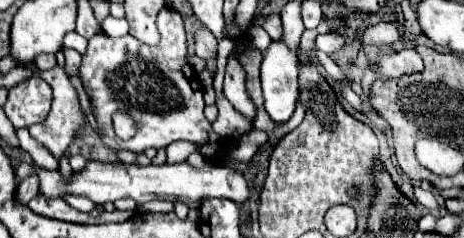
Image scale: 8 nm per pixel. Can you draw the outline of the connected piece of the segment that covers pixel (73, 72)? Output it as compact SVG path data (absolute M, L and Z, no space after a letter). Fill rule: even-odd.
M65 50L65 72L69 76L79 76L79 66L81 66L81 54L75 50Z

